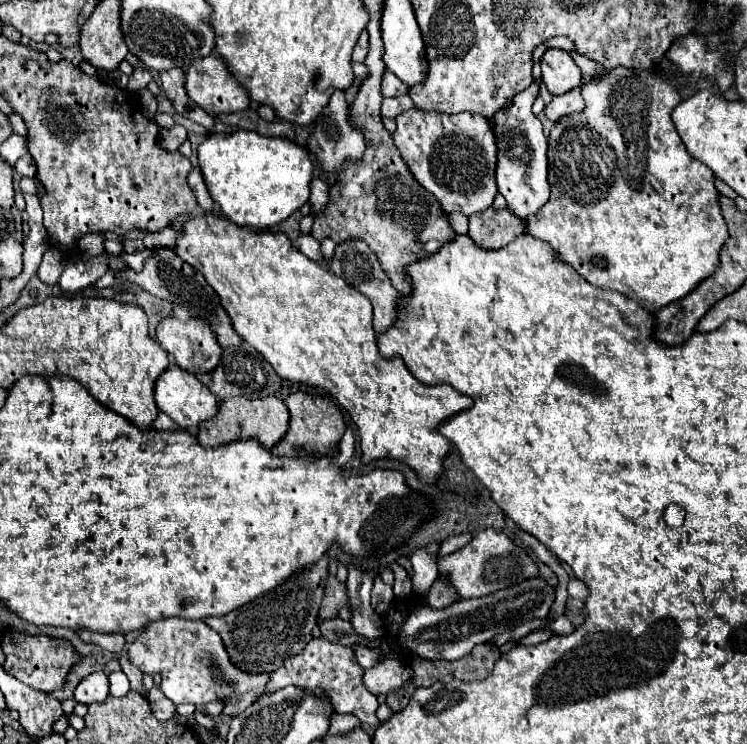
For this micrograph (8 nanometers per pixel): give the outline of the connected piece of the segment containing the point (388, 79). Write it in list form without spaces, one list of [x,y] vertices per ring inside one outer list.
[[[385,71],[383,75],[383,97],[399,97],[399,95],[407,95],[409,87],[399,81],[395,75],[391,75],[391,71]]]

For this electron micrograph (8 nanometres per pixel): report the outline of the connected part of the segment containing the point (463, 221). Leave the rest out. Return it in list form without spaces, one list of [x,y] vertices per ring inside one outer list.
[[[461,213],[447,215],[447,221],[449,221],[449,225],[455,229],[455,233],[465,233],[465,231],[467,231],[467,217],[463,217]]]

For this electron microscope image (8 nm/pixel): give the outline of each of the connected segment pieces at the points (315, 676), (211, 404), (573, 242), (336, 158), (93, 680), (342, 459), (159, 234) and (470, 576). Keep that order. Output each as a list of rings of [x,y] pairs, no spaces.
[[[311,639],[311,643],[307,643],[307,647],[295,655],[293,659],[287,659],[287,663],[283,663],[277,671],[271,673],[271,683],[269,683],[269,693],[291,685],[299,685],[299,687],[307,687],[313,693],[331,693],[331,701],[337,713],[353,713],[361,719],[361,723],[367,725],[379,725],[379,719],[375,715],[377,711],[377,697],[373,693],[369,693],[363,687],[361,681],[363,669],[357,665],[355,661],[355,647],[343,647],[337,643],[321,643],[321,639]]]
[[[179,365],[167,367],[155,381],[155,403],[159,411],[167,413],[181,429],[195,427],[197,423],[211,419],[217,411],[217,397],[211,395],[211,391],[207,391],[207,387],[203,387],[193,373],[181,369]]]
[[[615,67],[615,69],[605,69],[605,75],[601,77],[587,77],[581,87],[581,97],[585,101],[583,111],[565,115],[561,117],[549,135],[549,185],[551,185],[551,197],[549,201],[533,215],[527,217],[525,221],[525,231],[533,237],[539,237],[541,241],[549,243],[563,261],[567,261],[581,277],[585,277],[589,283],[601,289],[613,289],[625,295],[627,299],[633,299],[641,303],[649,311],[659,311],[667,307],[673,301],[683,299],[695,287],[711,277],[719,269],[719,253],[723,249],[723,243],[727,243],[729,233],[727,233],[727,223],[721,215],[719,207],[719,191],[715,187],[715,175],[699,161],[695,161],[687,151],[681,141],[681,137],[675,131],[675,125],[671,121],[671,111],[683,101],[681,89],[689,85],[673,85],[669,77],[661,71],[661,67],[651,67],[645,71],[635,71],[627,67]]]
[[[335,91],[329,99],[329,105],[319,113],[317,121],[315,121],[315,133],[309,137],[309,151],[317,155],[323,171],[331,173],[331,179],[329,179],[329,185],[335,183],[337,179],[337,173],[341,171],[343,167],[343,161],[347,159],[359,159],[363,155],[363,147],[365,147],[365,141],[363,141],[363,135],[361,131],[353,129],[349,125],[349,105],[345,101],[345,95],[343,91]]]
[[[93,673],[85,677],[75,689],[75,701],[83,705],[105,703],[109,697],[109,679],[105,673]]]
[[[347,427],[341,441],[339,441],[339,457],[337,457],[337,463],[343,467],[347,463],[347,459],[353,455],[355,451],[355,437],[353,437],[353,431]]]
[[[165,227],[161,231],[147,233],[143,237],[143,243],[145,243],[145,247],[169,247],[169,249],[173,249],[175,239],[177,239],[177,233],[171,227]]]
[[[485,529],[477,533],[475,547],[465,545],[453,555],[439,559],[437,565],[439,565],[439,575],[443,575],[449,581],[449,585],[457,591],[459,599],[485,597],[499,589],[521,583],[523,579],[535,577],[539,573],[535,563],[525,555],[525,549],[515,545],[503,531],[497,531],[497,529]]]

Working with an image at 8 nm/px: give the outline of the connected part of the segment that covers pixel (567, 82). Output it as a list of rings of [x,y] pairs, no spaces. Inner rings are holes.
[[[547,49],[541,57],[543,83],[551,95],[563,95],[581,85],[581,71],[563,49]]]

